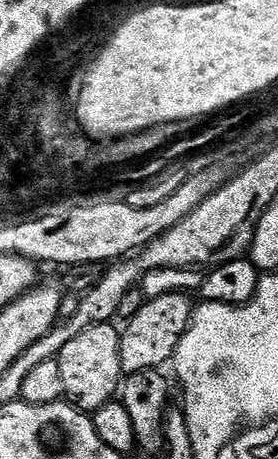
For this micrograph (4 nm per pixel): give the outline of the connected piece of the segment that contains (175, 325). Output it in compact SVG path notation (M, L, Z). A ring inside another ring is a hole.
M170 294L146 299L137 312L137 316L126 319L122 327L119 343L121 344L121 368L124 375L146 370L159 370L170 363L175 356L175 349L181 344L181 336L191 323L193 305L187 294Z

